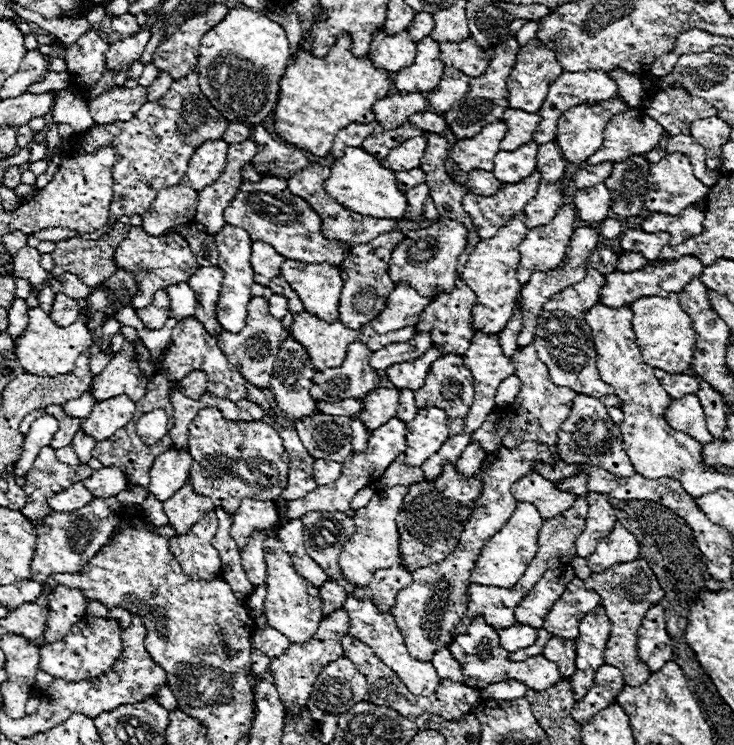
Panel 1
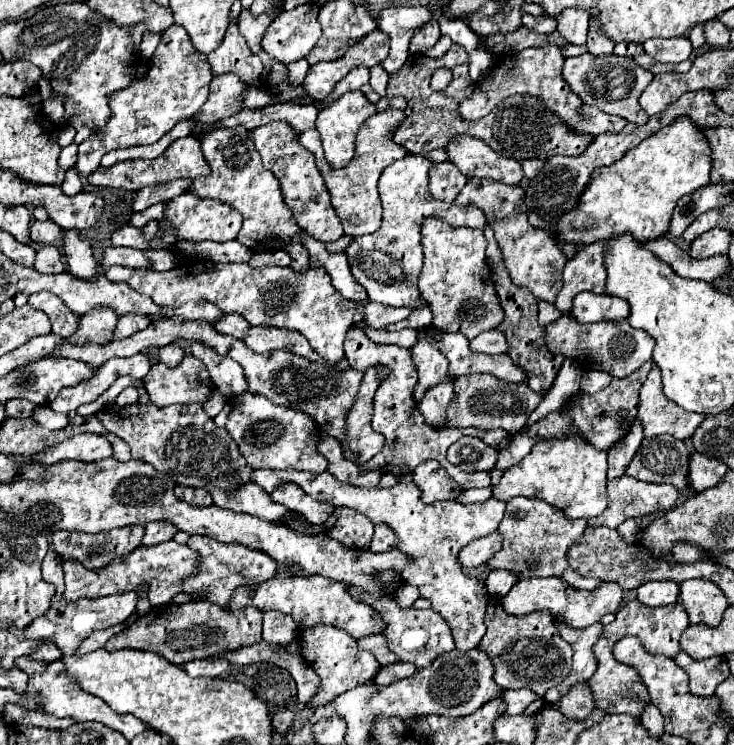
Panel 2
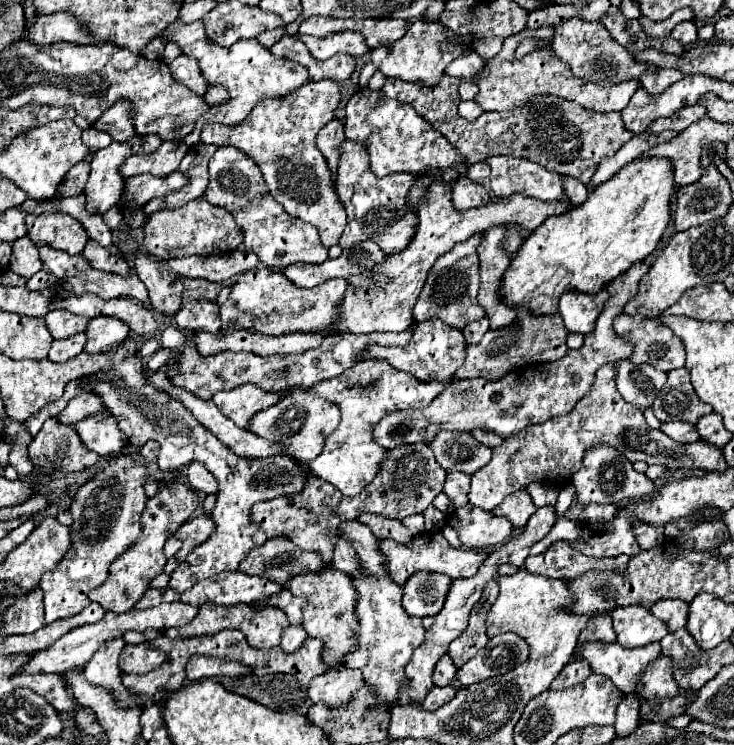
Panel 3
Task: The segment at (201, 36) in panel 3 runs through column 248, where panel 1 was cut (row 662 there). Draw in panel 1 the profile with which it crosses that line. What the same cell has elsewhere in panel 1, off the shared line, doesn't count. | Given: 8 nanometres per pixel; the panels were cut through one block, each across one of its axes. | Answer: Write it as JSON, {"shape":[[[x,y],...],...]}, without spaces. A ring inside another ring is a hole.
{"shape":[[[84,616],[80,618],[68,636],[64,636],[58,642],[46,644],[40,648],[42,664],[40,670],[48,672],[54,678],[62,678],[68,682],[78,682],[78,680],[88,680],[96,678],[98,674],[104,674],[110,670],[114,660],[122,652],[122,640],[120,640],[120,626],[116,620],[110,618],[94,618],[94,616]]]}

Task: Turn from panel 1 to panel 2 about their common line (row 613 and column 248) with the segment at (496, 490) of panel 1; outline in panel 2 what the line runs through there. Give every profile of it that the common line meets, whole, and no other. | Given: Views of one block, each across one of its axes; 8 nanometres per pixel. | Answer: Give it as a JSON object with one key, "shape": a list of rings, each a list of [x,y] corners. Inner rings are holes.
{"shape":[[[244,392],[242,396],[230,398],[222,412],[214,418],[220,428],[226,428],[232,440],[238,444],[240,454],[246,458],[252,470],[258,468],[294,468],[312,474],[326,472],[326,458],[316,452],[312,428],[314,420],[300,410],[288,406],[274,406],[262,396]]]}

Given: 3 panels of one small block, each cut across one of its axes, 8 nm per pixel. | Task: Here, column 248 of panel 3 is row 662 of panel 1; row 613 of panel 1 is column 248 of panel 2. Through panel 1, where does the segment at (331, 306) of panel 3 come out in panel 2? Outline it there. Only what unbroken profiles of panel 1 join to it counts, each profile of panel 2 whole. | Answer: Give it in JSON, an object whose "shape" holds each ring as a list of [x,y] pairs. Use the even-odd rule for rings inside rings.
{"shape":[[[250,328],[250,332],[244,338],[246,346],[250,346],[254,352],[272,352],[272,350],[288,350],[294,352],[306,360],[320,362],[320,356],[312,350],[312,346],[302,338],[302,334],[294,330],[280,330],[280,328]]]}

